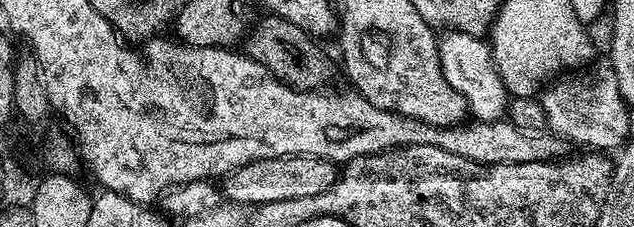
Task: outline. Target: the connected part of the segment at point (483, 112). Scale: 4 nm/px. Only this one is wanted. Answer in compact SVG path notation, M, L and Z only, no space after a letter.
M449 30L438 39L438 44L441 72L445 72L445 80L449 80L453 92L459 92L467 101L470 117L476 122L500 121L508 113L509 95L492 65L488 43L478 34Z

